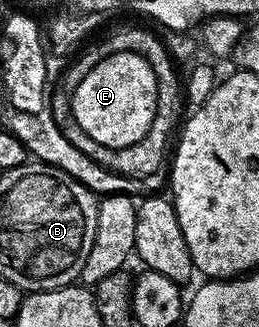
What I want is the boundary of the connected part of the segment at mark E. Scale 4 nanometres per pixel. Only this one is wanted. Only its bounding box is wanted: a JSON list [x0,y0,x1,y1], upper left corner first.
[73,52,157,148]

